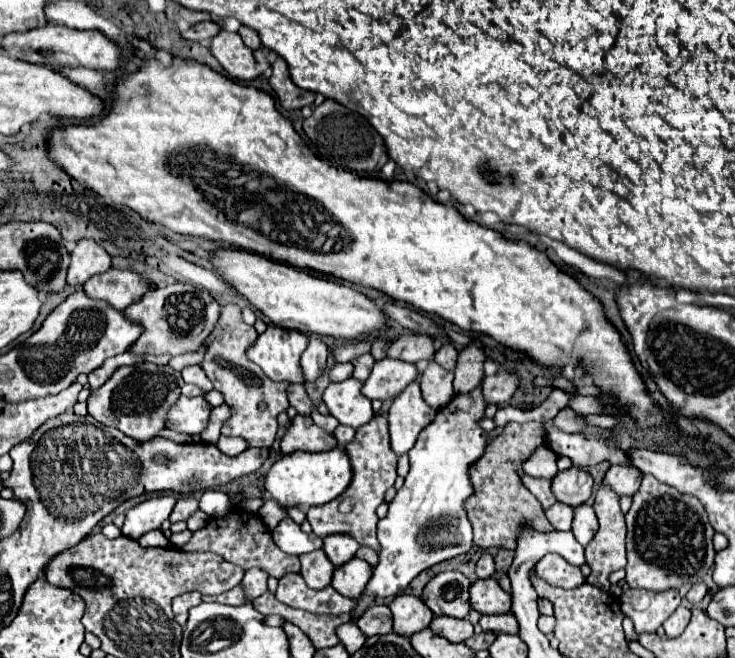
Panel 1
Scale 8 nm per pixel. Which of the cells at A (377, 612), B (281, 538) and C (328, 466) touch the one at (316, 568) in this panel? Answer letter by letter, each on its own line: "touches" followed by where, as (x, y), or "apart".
A: apart
B: touches (311, 551)
C: apart

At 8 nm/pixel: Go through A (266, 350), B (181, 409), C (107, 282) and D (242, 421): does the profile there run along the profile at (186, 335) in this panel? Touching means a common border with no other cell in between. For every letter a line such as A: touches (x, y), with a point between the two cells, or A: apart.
A: apart
B: apart
C: touches (134, 301)
D: touches (204, 342)

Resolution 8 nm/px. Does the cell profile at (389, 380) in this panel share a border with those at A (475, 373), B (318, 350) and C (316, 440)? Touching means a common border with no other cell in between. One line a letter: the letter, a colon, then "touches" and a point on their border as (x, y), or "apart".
A: apart
B: apart
C: apart

